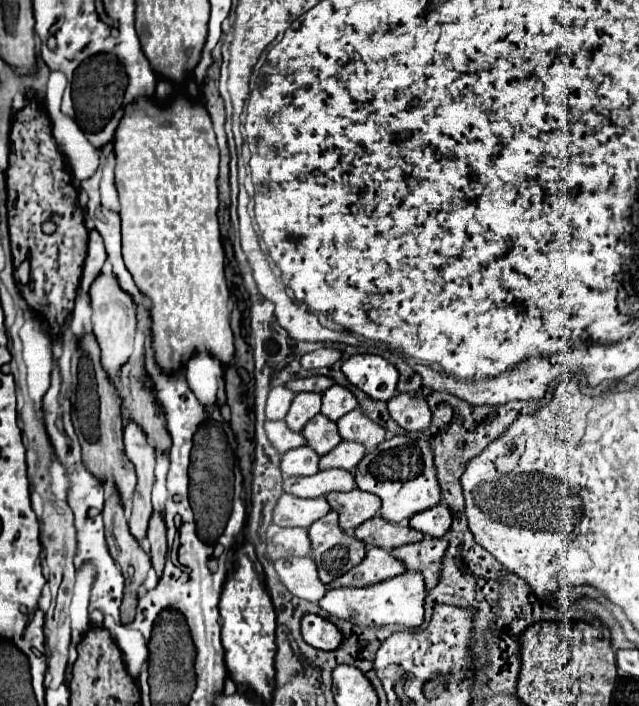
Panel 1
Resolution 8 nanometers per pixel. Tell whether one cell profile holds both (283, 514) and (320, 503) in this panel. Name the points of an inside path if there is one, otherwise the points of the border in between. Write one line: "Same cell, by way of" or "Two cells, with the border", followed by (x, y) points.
Same cell, by way of (302, 516)

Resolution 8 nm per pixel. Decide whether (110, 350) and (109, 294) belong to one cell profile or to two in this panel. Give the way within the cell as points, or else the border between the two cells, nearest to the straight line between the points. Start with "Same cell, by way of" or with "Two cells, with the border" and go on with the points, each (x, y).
Same cell, by way of (116, 323)

